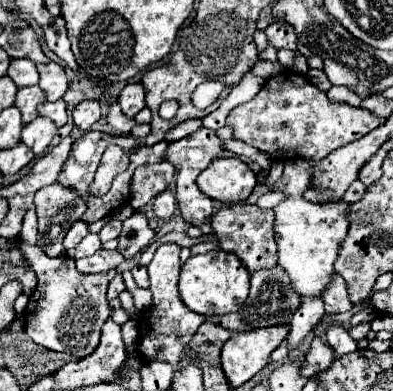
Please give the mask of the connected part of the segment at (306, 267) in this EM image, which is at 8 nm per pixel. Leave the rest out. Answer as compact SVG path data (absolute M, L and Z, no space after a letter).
M294 159L284 165L282 179L276 183L278 191L288 195L278 207L274 207L276 215L276 241L278 241L278 265L288 273L290 285L298 293L300 301L308 297L320 297L332 281L334 261L338 257L338 247L342 239L346 239L348 231L348 207L346 201L336 203L308 203L302 199L302 191L309 186L311 180L312 159Z

